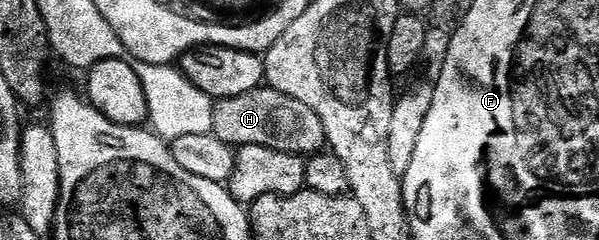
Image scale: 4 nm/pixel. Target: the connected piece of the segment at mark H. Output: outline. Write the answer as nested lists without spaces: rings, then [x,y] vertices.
[[[270,88],[245,92],[245,96],[218,99],[211,134],[232,148],[260,146],[273,148],[273,152],[300,156],[318,154],[327,146],[325,128],[318,116],[308,106],[301,104],[301,100]]]

